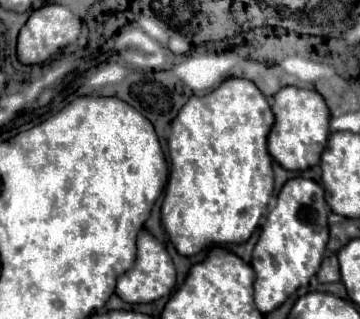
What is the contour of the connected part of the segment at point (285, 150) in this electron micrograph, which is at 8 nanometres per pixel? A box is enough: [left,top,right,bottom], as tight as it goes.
[267,87,331,171]

